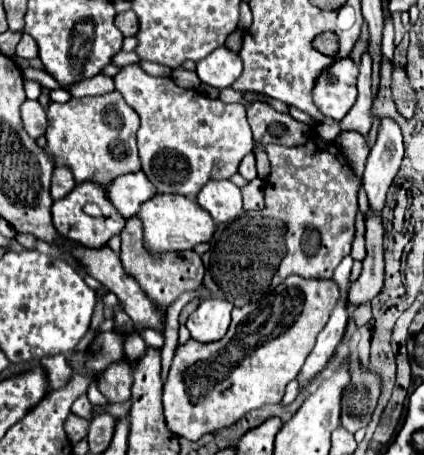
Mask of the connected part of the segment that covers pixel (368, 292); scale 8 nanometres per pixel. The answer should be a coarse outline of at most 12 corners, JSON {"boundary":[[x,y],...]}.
{"boundary":[[365,220],[367,256],[349,286],[347,306],[371,302],[383,288],[383,226]]}

